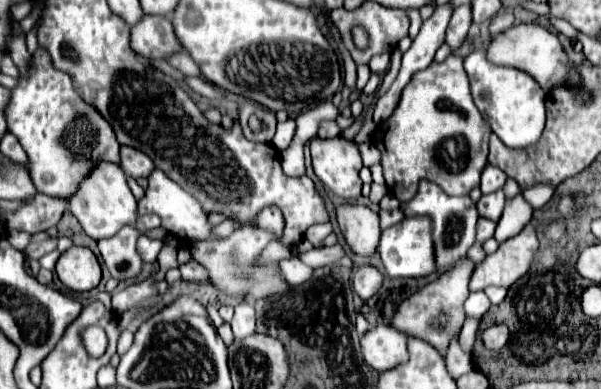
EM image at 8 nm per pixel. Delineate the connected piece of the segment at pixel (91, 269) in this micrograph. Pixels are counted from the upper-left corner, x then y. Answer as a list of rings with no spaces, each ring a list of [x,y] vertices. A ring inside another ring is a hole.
[[[72,247],[60,255],[56,263],[58,279],[72,291],[90,291],[102,279],[96,255],[86,247]]]

